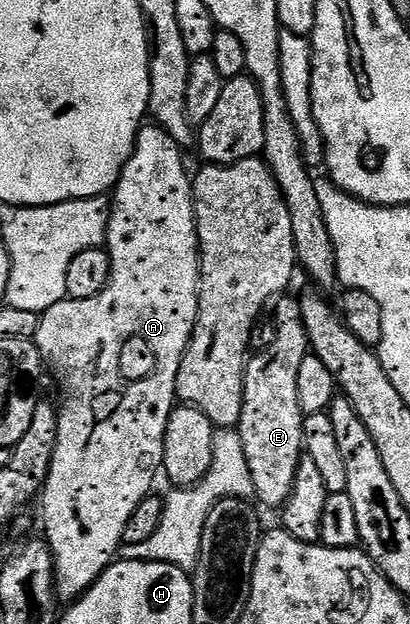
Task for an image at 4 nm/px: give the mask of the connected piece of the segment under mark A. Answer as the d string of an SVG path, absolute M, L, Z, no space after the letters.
M144 124L139 127L139 137L135 140L135 148L131 151L131 159L123 166L123 174L115 183L113 201L111 202L111 219L107 222L107 240L105 249L111 256L111 279L109 284L97 296L78 300L64 300L53 304L53 308L45 311L39 319L39 327L34 336L34 343L43 358L44 367L59 381L59 390L63 393L63 406L58 407L59 431L57 432L57 448L53 452L51 471L41 491L43 502L43 530L45 541L55 561L55 593L64 603L70 604L83 597L89 587L99 579L108 566L116 561L123 546L125 524L129 524L129 516L152 493L155 477L160 477L163 468L163 441L165 428L169 424L171 411L177 405L175 385L177 372L181 368L181 360L191 343L191 333L195 330L195 321L199 311L199 237L195 223L195 198L191 195L192 175L187 175L187 166L183 163L181 147L174 142L161 127Z

